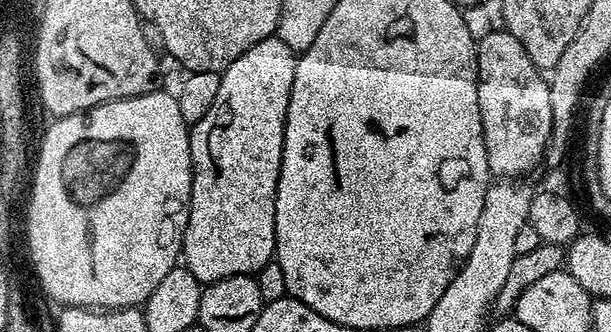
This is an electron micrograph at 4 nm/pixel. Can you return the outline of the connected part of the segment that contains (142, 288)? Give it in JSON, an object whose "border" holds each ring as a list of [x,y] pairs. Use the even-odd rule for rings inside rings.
{"border":[[[149,89],[143,95],[130,95],[125,99],[111,99],[108,103],[99,103],[86,111],[74,115],[61,115],[51,120],[52,124],[44,131],[44,140],[40,143],[40,152],[34,155],[34,169],[31,176],[36,183],[36,195],[32,203],[32,226],[28,255],[32,267],[36,270],[36,279],[40,287],[59,305],[70,307],[91,307],[93,309],[111,309],[113,307],[140,307],[148,302],[150,293],[158,289],[162,277],[170,269],[178,266],[184,246],[184,234],[190,213],[190,193],[192,192],[192,158],[190,157],[190,125],[182,121],[182,112],[178,110],[178,101],[170,90]]]}

